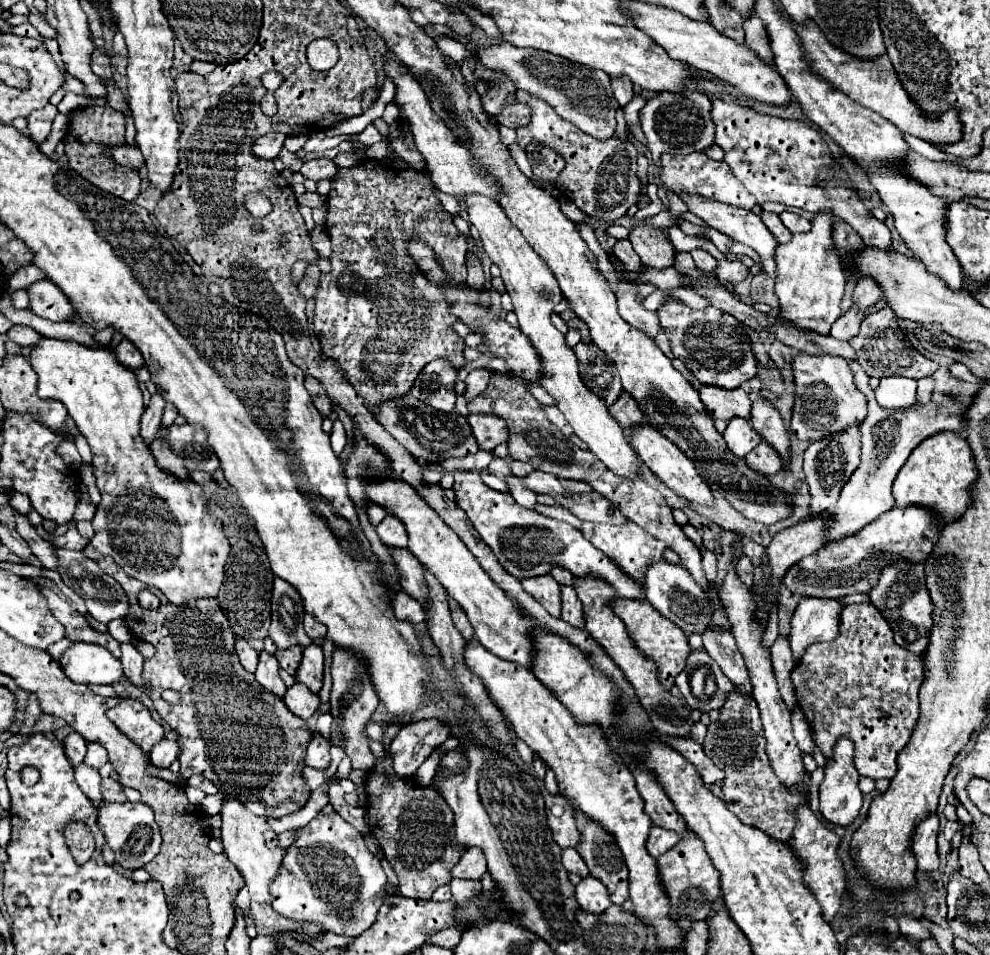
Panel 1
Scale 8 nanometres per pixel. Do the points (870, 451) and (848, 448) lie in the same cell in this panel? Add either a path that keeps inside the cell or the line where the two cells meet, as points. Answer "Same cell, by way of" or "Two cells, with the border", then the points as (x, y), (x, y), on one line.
Two cells, with the border (828, 511), (828, 509), (831, 509), (836, 504), (843, 486), (847, 484), (847, 480), (851, 478), (852, 473), (859, 467), (861, 453), (860, 423)

